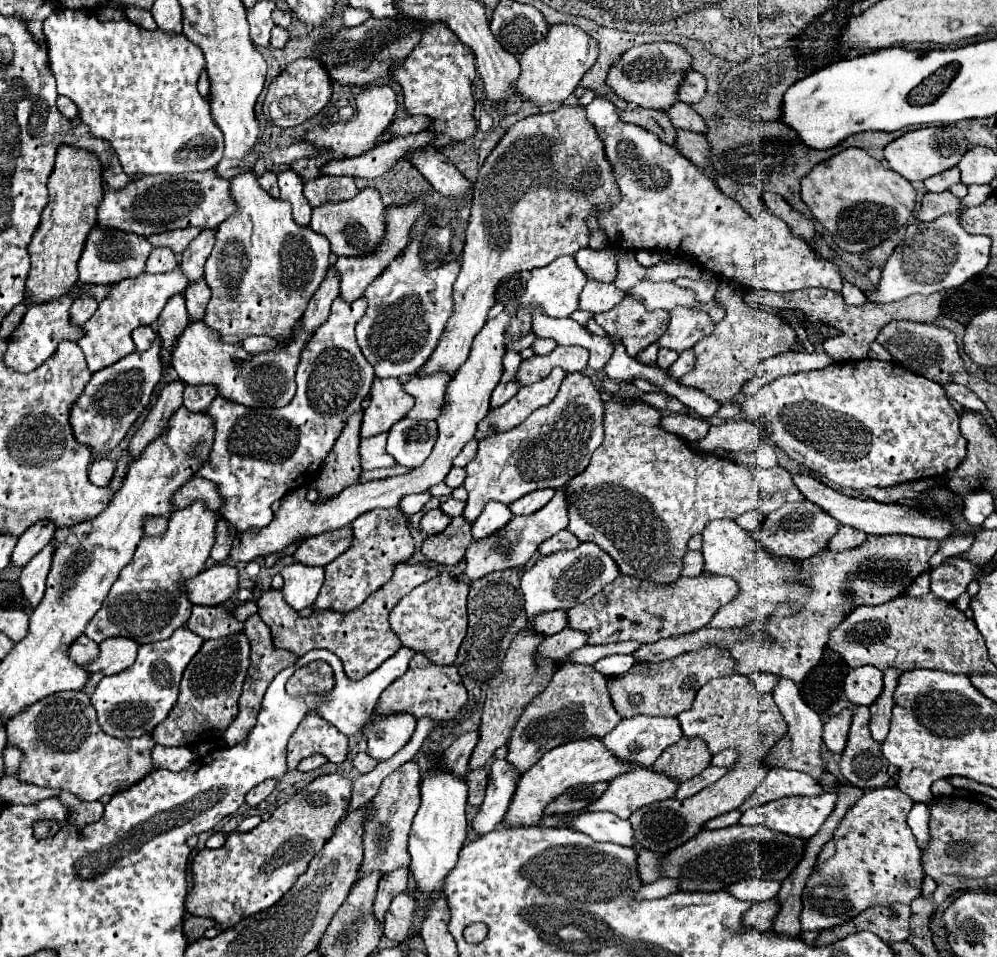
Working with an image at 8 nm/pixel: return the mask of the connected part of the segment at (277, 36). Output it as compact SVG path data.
M274 26L274 28L272 28L270 44L272 44L274 48L284 48L284 46L286 46L286 42L288 42L288 38L290 38L290 34L288 34L288 30L286 30L286 28Z

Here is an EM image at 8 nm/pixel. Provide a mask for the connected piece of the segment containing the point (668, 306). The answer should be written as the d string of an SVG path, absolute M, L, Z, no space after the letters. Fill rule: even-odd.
M642 280L626 292L630 298L638 298L650 312L652 310L674 310L676 306L690 306L690 308L704 308L696 302L694 292L676 286L674 282L652 282Z

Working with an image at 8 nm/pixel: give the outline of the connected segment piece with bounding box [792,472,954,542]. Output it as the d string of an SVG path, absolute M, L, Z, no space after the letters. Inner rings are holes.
M804 472L804 474L794 474L792 476L794 484L800 488L802 496L810 502L814 502L816 506L820 506L826 514L830 514L832 518L836 518L838 522L846 524L846 526L852 526L852 528L858 528L858 530L864 530L866 534L878 534L878 536L884 536L884 534L910 534L910 536L920 536L920 538L934 538L934 540L946 540L952 532L954 532L954 526L952 522L942 522L938 518L926 518L924 514L916 514L918 510L912 508L912 506L904 506L904 504L882 504L882 502L874 502L874 500L860 500L860 498L854 498L854 496L848 496L848 494L842 494L826 484L822 484L814 474L810 472Z

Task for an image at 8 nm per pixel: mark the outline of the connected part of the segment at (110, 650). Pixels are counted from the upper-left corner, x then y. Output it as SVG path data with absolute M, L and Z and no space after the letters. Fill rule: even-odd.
M106 638L100 644L100 654L96 662L84 664L84 668L90 674L92 672L102 672L104 676L118 674L120 670L132 666L132 662L136 660L136 650L138 650L138 644L128 638Z

